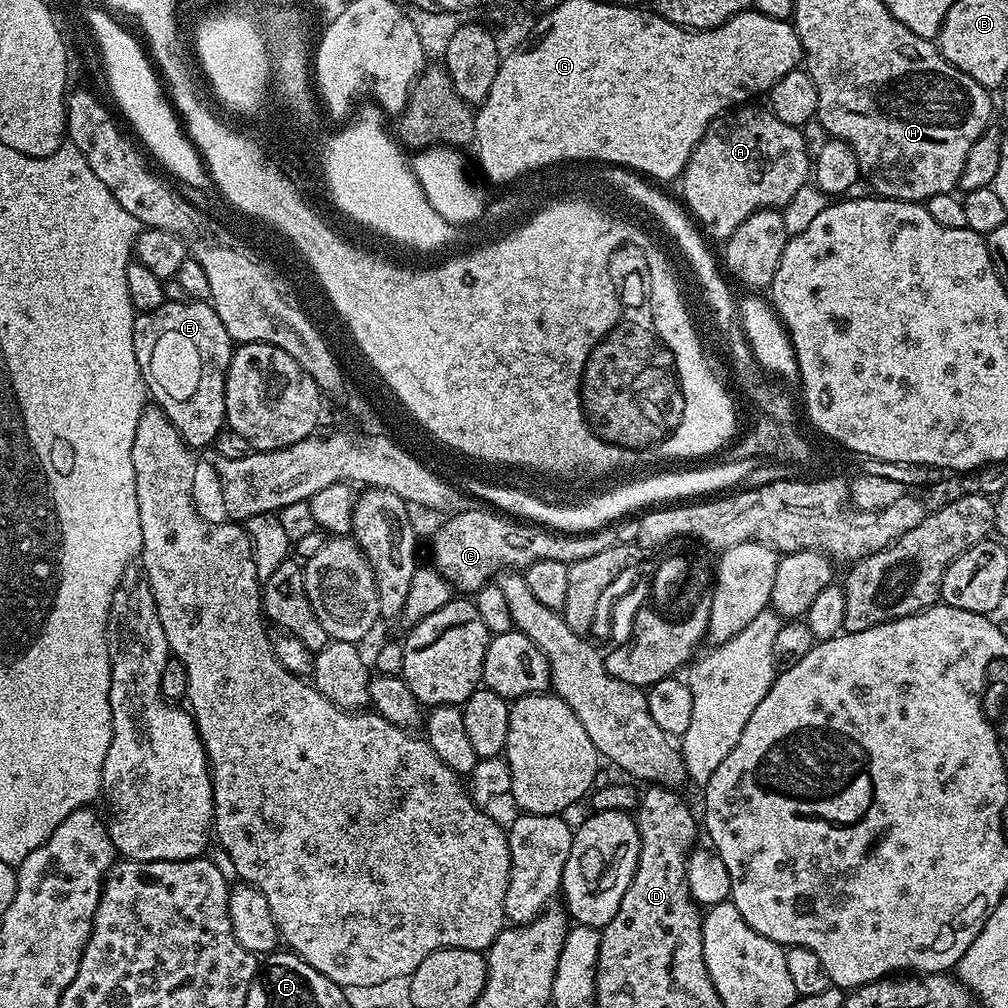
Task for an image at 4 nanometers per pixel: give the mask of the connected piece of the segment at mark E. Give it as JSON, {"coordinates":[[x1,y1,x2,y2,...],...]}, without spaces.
{"coordinates":[[189,299,187,302,166,302,153,312,139,313,134,319,134,354,138,358,145,385,150,389,155,407,161,408,170,422,182,434,189,448,199,450,215,445,216,437,226,428,224,391,228,367,232,361,234,342,222,326,222,318,212,309,211,303]]}

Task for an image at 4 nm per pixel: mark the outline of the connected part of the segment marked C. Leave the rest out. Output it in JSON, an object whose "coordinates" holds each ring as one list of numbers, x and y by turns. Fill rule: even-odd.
{"coordinates":[[478,507,449,515,432,540,431,563,460,594,475,594,483,584,505,570,523,570,534,562,547,560,567,565,582,562,582,558,594,557,614,546,637,543,640,538,640,522,636,518,614,521,596,532,564,533]]}

